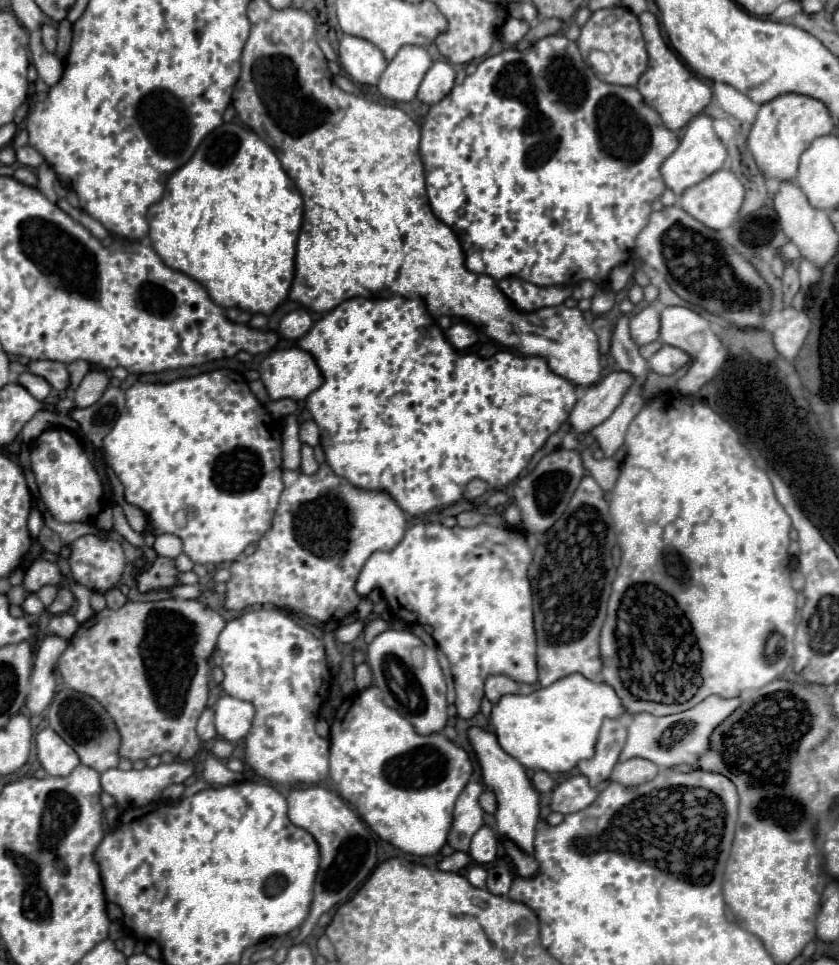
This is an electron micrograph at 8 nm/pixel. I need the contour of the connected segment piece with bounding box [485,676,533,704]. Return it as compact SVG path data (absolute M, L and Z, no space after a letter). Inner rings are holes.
M489 676L485 682L485 696L491 704L499 702L499 698L505 694L531 694L531 692L533 692L533 686L515 682L507 676Z

